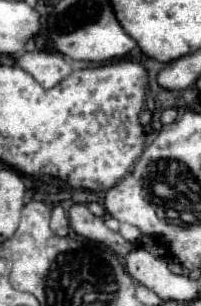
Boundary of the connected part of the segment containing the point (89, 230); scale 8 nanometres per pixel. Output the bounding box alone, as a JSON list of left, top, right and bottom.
[68,205,136,255]

